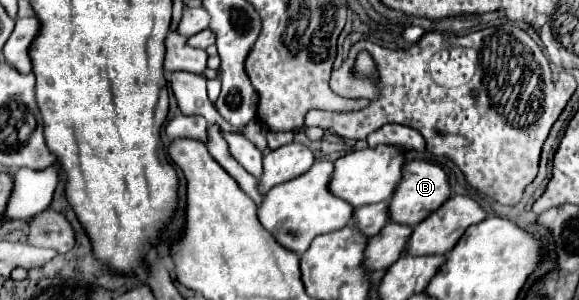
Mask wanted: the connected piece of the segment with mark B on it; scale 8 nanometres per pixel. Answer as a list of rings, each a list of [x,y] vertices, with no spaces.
[[[411,160],[409,164],[403,166],[403,178],[395,188],[395,194],[391,196],[389,218],[391,222],[401,222],[403,226],[415,226],[417,222],[425,220],[433,210],[437,210],[449,196],[451,192],[449,192],[447,174],[443,172],[441,166],[425,160]]]

